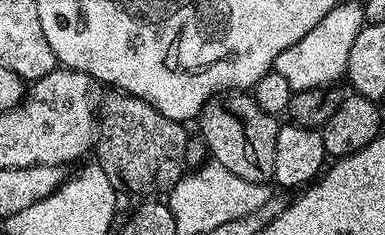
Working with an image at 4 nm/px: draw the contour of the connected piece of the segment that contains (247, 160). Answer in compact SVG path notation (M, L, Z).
M230 90L214 96L201 108L199 123L200 139L216 163L227 166L227 170L238 178L247 178L247 182L269 184L272 181L279 120L264 112L252 95L241 90Z

